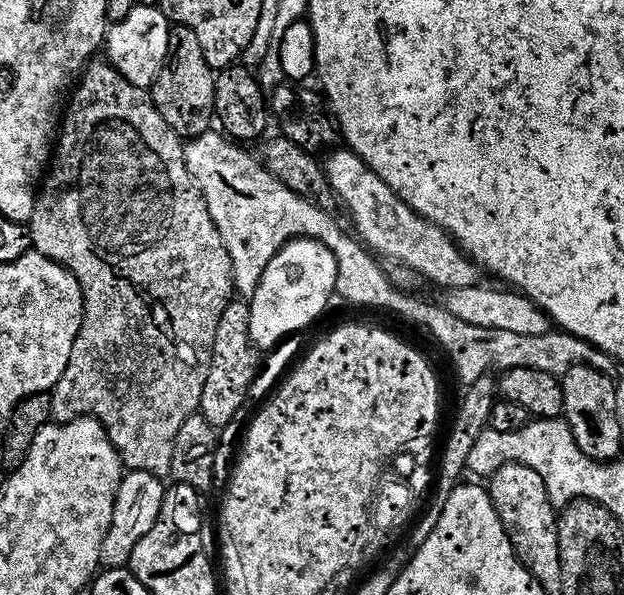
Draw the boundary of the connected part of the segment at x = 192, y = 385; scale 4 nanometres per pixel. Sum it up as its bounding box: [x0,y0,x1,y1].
[30,59,236,478]

